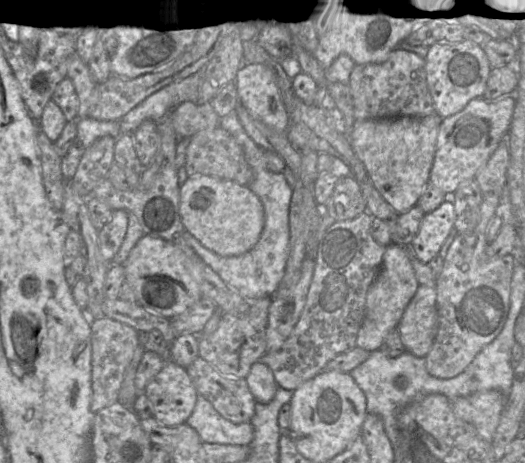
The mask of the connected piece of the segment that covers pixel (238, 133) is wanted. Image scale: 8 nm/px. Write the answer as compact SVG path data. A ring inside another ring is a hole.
M237 111L220 117L220 127L229 132L242 146L245 159L253 170L251 190L259 197L264 207L265 223L259 241L250 251L239 256L220 256L206 249L187 231L183 237L186 244L210 266L221 279L246 299L258 299L272 296L278 289L285 274L290 248L290 206L293 188L284 174L267 169L264 161L264 149L254 142L245 131Z

